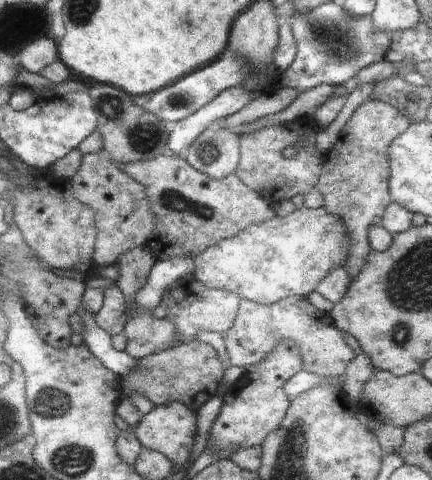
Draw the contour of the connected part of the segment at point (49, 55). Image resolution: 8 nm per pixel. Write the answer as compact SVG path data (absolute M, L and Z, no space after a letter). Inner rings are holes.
M42 37L25 46L16 56L18 64L33 73L40 73L44 67L59 59L57 41Z

